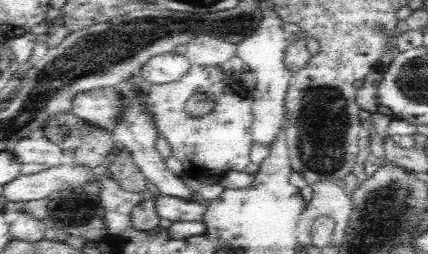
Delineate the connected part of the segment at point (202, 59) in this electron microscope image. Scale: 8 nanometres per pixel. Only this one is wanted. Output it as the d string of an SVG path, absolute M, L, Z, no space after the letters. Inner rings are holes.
M202 33L196 36L196 39L186 45L186 48L184 55L188 59L189 66L196 64L196 66L204 68L216 66L216 68L221 69L222 64L228 62L237 54L237 46L235 44L218 39L216 36L208 35L208 33Z

